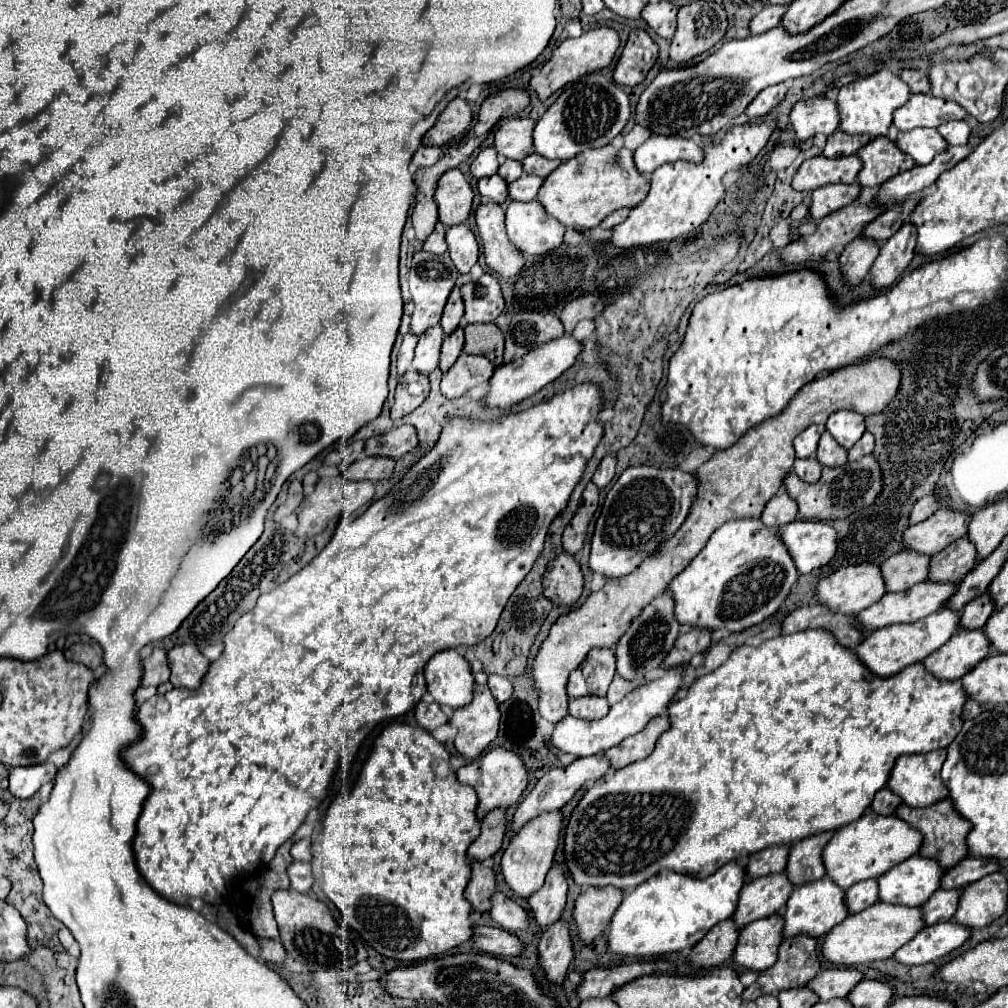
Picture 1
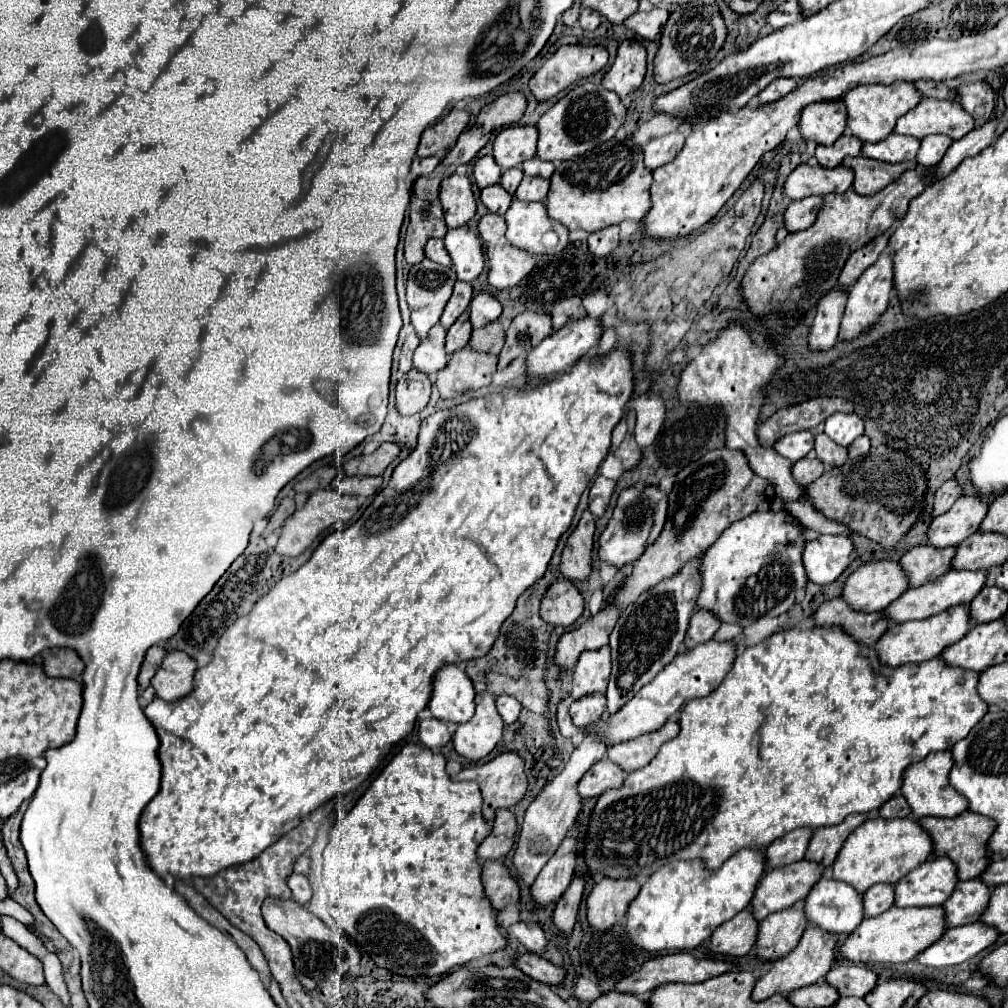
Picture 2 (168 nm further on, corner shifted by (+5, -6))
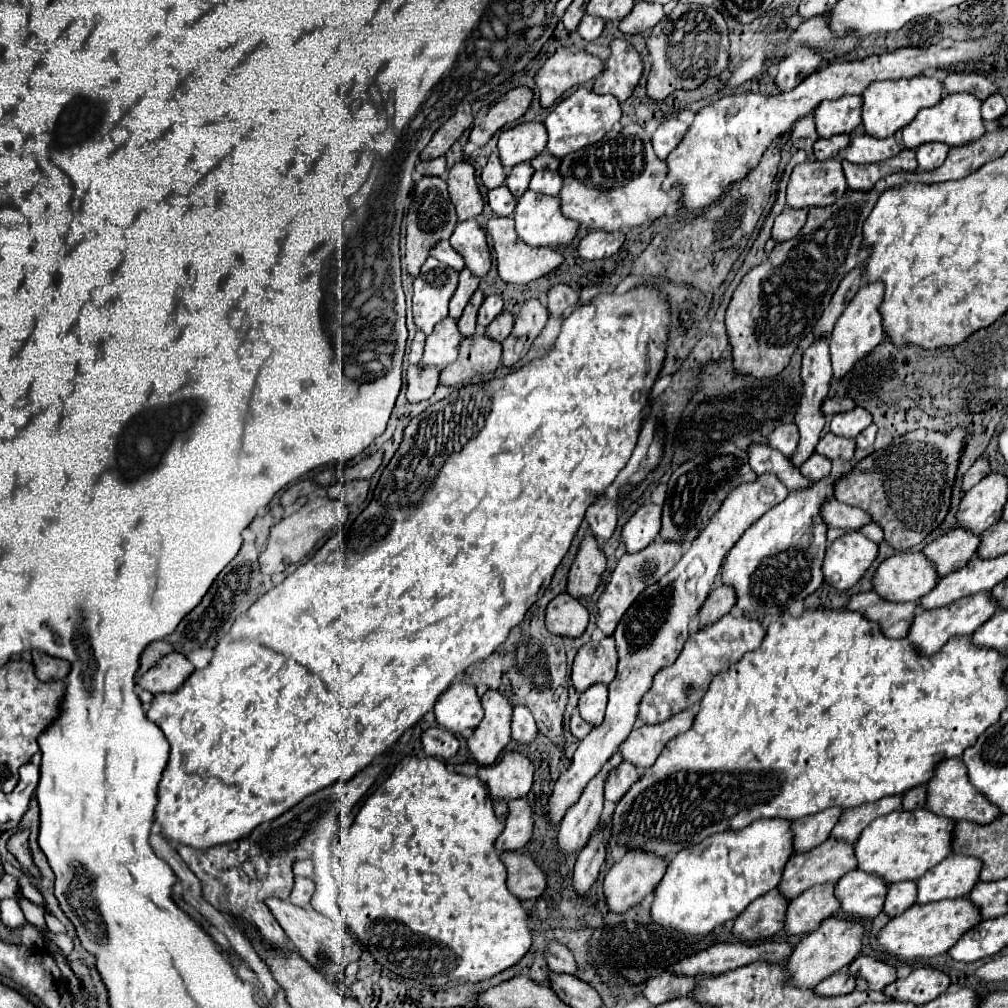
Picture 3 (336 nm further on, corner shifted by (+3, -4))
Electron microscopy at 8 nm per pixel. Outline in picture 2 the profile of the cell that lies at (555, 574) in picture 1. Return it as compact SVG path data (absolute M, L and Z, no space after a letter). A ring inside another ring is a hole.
M565 577L557 579L549 585L543 601L541 601L541 617L551 625L573 625L583 613L583 597Z

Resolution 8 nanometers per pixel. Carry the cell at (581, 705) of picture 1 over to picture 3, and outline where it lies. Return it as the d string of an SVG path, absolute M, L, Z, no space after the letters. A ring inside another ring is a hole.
M599 683L599 685L589 687L581 695L579 713L587 723L599 725L603 723L603 717L605 717L605 705L607 705L607 685Z

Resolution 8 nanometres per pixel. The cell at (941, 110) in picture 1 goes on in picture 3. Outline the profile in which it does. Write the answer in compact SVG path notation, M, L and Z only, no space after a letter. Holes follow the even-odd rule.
M971 93L947 95L935 107L927 107L919 111L917 119L913 119L913 123L909 123L901 133L903 133L903 145L907 149L917 149L919 145L931 143L931 141L939 141L949 147L959 143L971 143L985 135L985 123L981 117L981 101Z

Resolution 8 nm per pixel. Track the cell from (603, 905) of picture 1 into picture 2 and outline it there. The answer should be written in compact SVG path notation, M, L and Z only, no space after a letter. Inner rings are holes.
M601 879L587 895L587 923L593 931L607 931L625 917L629 901L639 893L637 881Z

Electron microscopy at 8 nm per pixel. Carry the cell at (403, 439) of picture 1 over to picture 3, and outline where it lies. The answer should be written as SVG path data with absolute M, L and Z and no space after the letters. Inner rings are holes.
M377 451L377 453L373 453L373 455L369 455L369 457L365 457L365 459L361 459L357 465L353 465L353 467L347 467L345 469L345 481L353 481L353 479L371 479L373 477L373 473L377 471L377 467L381 465L381 457L383 453L381 451Z

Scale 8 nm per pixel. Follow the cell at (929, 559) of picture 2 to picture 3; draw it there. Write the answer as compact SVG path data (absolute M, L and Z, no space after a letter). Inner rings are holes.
M955 529L945 533L941 539L929 543L923 553L935 563L941 577L961 569L977 553L981 537L969 529Z

